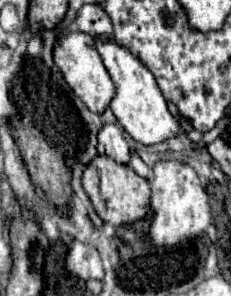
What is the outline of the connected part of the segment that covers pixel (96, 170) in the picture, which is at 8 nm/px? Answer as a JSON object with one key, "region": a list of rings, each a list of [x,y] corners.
{"region":[[[108,155],[94,157],[82,175],[82,187],[86,195],[90,197],[94,211],[102,221],[108,221],[112,225],[126,225],[142,219],[150,207],[150,183],[148,179],[136,175],[136,171],[130,165],[116,163]]]}

